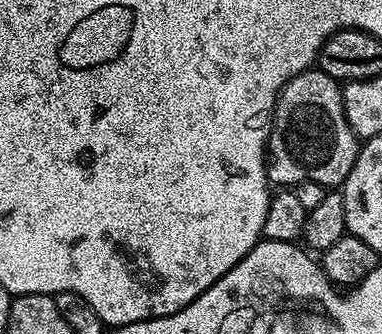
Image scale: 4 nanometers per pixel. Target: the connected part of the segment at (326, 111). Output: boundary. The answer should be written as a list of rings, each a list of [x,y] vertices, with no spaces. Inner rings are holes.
[[[320,69],[299,73],[277,96],[267,148],[269,182],[289,189],[299,183],[318,183],[337,189],[357,160],[359,140],[345,116],[342,84]]]

